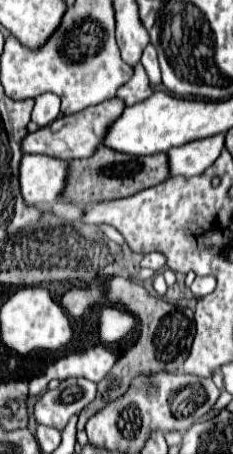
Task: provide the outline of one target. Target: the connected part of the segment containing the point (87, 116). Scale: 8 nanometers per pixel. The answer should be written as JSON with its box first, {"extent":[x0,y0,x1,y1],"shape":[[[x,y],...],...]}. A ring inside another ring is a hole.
{"extent":[21,98,125,160],"shape":[[[111,98],[105,100],[101,104],[89,106],[73,116],[61,116],[55,122],[39,128],[37,132],[31,132],[25,136],[25,140],[21,142],[23,154],[45,154],[51,158],[59,158],[59,160],[75,160],[75,158],[87,158],[95,152],[97,146],[101,146],[105,134],[107,134],[107,126],[121,116],[125,104],[119,98]]]}

